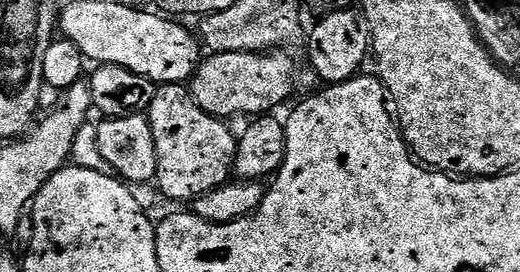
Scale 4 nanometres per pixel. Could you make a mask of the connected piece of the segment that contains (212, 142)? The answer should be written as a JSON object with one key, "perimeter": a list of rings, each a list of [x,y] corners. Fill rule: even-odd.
{"perimeter":[[[162,84],[154,91],[154,99],[148,111],[148,117],[152,124],[152,136],[156,140],[156,168],[158,169],[158,176],[156,185],[160,191],[163,199],[171,198],[174,202],[186,202],[186,204],[193,203],[195,198],[204,196],[208,192],[220,189],[225,182],[231,181],[234,174],[234,158],[238,154],[238,138],[229,130],[227,123],[221,118],[213,118],[208,112],[204,112],[204,108],[200,108],[200,104],[196,104],[194,97],[190,95],[189,89],[182,84]]]}

